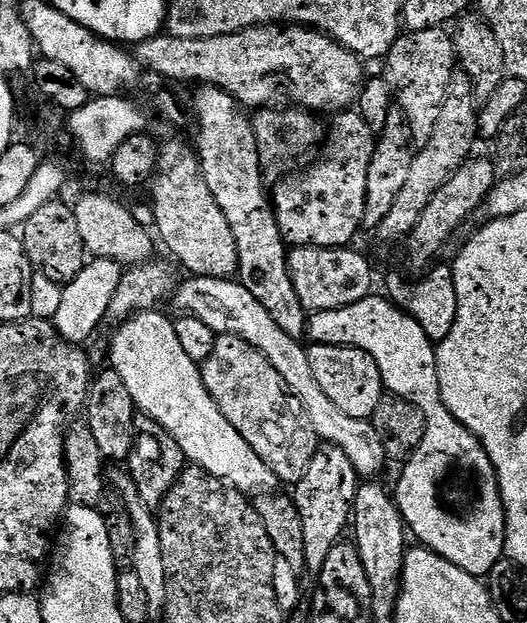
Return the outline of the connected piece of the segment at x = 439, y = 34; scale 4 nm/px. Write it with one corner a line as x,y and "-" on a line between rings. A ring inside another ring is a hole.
435,26
402,33
385,55
383,65
385,82
396,88
396,105
400,106
403,116
407,116
414,147
425,146
427,140
431,140
431,132
435,132
439,108
443,108
445,97
449,95
451,88
451,76
455,69
452,33

